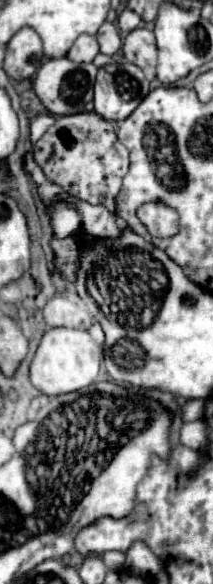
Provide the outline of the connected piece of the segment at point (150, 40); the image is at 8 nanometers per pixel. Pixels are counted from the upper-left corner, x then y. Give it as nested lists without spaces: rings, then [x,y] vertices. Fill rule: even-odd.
[[[138,27],[138,29],[130,31],[128,37],[124,39],[122,53],[124,53],[124,59],[128,63],[138,65],[140,69],[154,67],[156,65],[154,33],[150,29],[146,29],[146,27]]]

